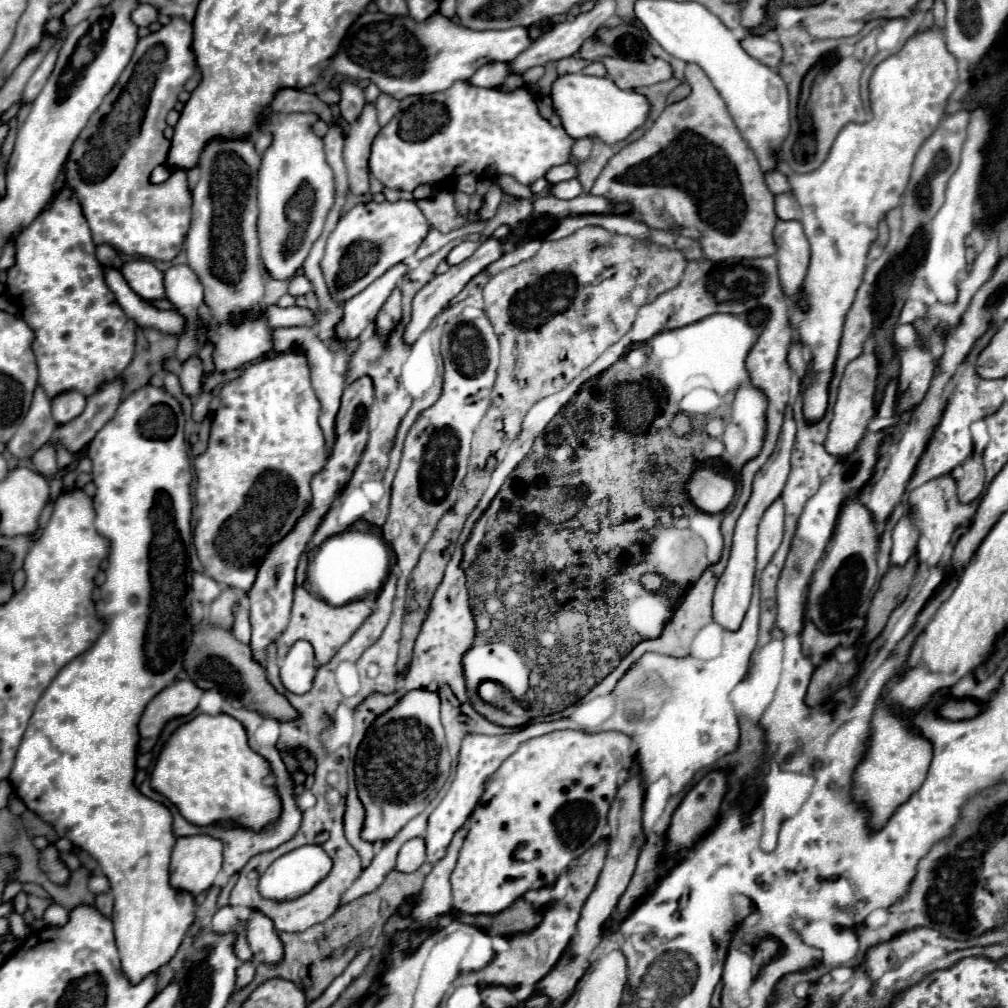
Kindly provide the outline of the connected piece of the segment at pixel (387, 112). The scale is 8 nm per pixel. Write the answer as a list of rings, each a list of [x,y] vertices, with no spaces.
[[[380,94],[378,96],[378,100],[376,100],[376,110],[378,110],[378,122],[380,122],[380,126],[386,126],[392,118],[394,118],[394,114],[396,114],[396,110],[398,110],[398,100],[394,100],[392,96],[388,96],[388,94]]]

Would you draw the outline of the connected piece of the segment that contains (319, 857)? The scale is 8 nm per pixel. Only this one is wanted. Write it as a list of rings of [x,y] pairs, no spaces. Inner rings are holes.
[[[316,844],[302,846],[302,848],[296,848],[284,856],[280,856],[274,864],[270,864],[270,868],[260,876],[258,892],[266,900],[276,900],[276,902],[296,900],[296,898],[308,894],[320,880],[324,880],[330,870],[332,870],[332,858],[322,850],[322,846],[316,846]]]

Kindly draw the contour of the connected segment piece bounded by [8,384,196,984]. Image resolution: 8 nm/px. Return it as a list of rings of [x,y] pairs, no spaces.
[[[146,384],[122,400],[112,420],[104,424],[88,446],[92,482],[96,484],[96,494],[92,498],[96,530],[110,542],[110,566],[106,568],[106,582],[100,586],[102,596],[96,602],[98,620],[104,622],[106,628],[90,650],[76,656],[60,670],[38,700],[8,778],[16,796],[28,810],[52,824],[58,836],[72,840],[78,848],[98,860],[112,886],[116,946],[122,970],[132,984],[158,972],[160,966],[174,958],[196,910],[192,894],[172,890],[168,884],[170,852],[176,842],[172,814],[164,804],[140,794],[134,784],[136,742],[140,742],[136,722],[140,722],[144,706],[182,672],[184,650],[192,640],[192,600],[186,598],[192,586],[192,474],[184,442],[184,424],[186,418],[180,402],[164,388]]]

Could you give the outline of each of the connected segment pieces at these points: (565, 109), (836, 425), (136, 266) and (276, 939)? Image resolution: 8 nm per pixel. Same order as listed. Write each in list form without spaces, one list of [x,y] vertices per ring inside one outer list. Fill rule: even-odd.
[[[586,74],[560,76],[552,86],[552,102],[562,118],[562,126],[572,138],[600,138],[606,144],[626,140],[648,120],[650,114],[650,102],[646,96],[634,90],[620,90],[610,78]]]
[[[864,352],[860,358],[852,360],[846,366],[840,390],[838,390],[838,400],[834,404],[834,418],[830,422],[830,432],[828,438],[824,442],[826,450],[838,458],[846,458],[848,454],[852,454],[858,446],[858,442],[862,440],[870,420],[874,420],[876,416],[884,416],[890,418],[894,414],[896,392],[898,390],[898,380],[891,381],[885,391],[882,401],[874,404],[874,392],[876,392],[876,376],[878,376],[878,360],[874,356],[874,352]]]
[[[134,260],[120,270],[132,290],[146,300],[164,300],[164,272],[158,270],[150,260]]]
[[[252,912],[246,920],[246,938],[256,964],[278,964],[284,960],[284,944],[272,920],[262,912]]]

